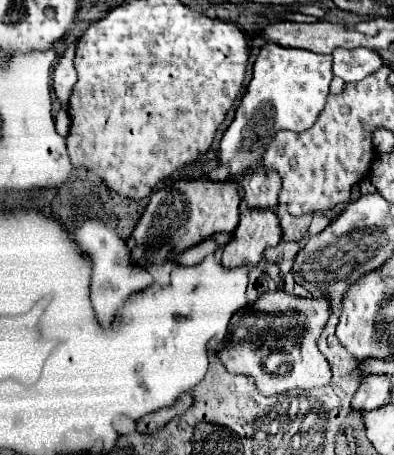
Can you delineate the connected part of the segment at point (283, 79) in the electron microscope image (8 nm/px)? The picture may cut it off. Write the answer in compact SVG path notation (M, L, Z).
M266 43L256 57L252 81L236 109L236 117L222 135L218 165L230 167L230 177L244 175L262 161L266 147L280 129L310 129L326 105L332 75L332 55L284 49L280 45Z

